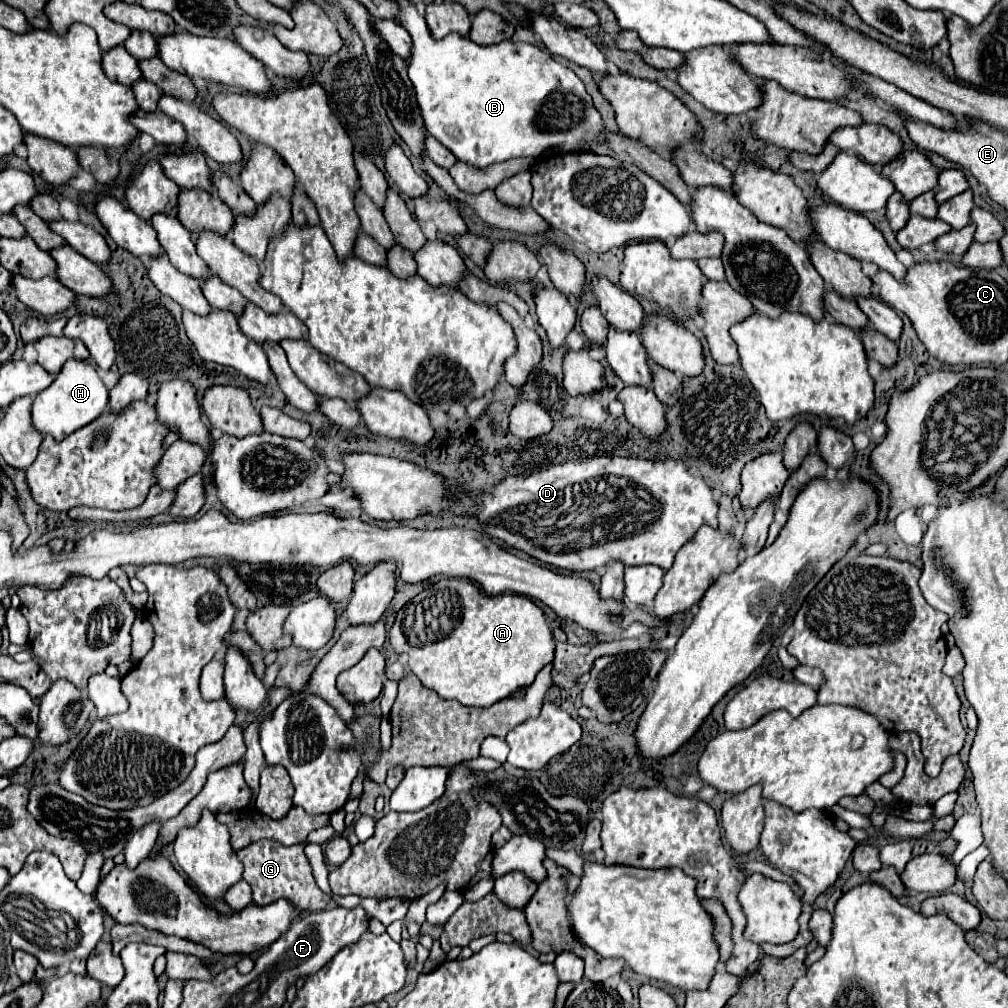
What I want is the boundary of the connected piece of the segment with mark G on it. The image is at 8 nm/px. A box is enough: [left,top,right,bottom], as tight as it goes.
[237,840,331,912]

